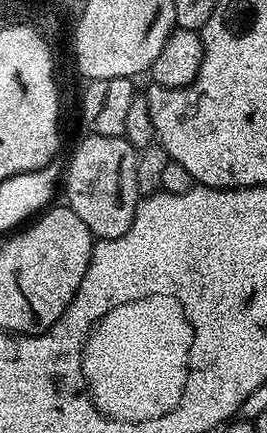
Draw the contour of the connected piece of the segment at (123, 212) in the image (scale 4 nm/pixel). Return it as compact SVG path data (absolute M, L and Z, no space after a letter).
M87 134L78 143L74 156L64 167L65 202L88 225L95 240L115 239L128 229L134 220L140 196L136 181L136 149L121 135L104 137Z

